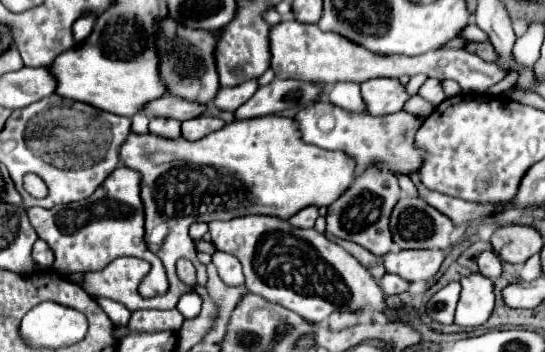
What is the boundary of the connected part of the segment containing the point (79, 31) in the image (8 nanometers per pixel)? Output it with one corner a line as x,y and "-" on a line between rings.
82,16
80,20
76,20
76,22
74,22
72,32
74,32
74,42
76,42
76,44
78,44
78,42
82,42
82,40
86,40
86,36
90,36
94,22
96,22
96,20
94,20
94,16

